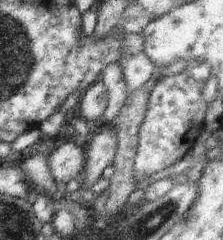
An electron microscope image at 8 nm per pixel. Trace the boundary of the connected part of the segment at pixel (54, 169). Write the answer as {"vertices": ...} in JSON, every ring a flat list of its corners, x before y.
{"vertices":[[65,142,50,152,46,159,55,183,68,183,72,179,81,180,85,151,76,142]]}

